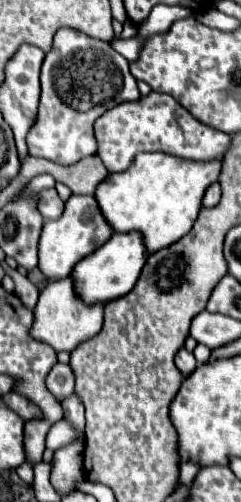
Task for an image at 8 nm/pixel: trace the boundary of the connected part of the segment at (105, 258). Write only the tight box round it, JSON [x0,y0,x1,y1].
[70,233,148,305]

